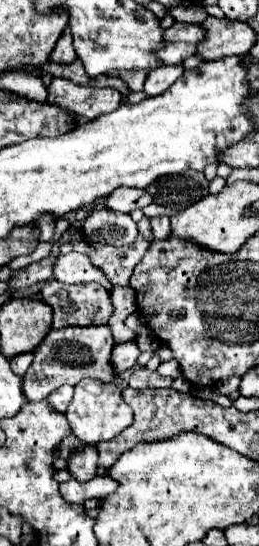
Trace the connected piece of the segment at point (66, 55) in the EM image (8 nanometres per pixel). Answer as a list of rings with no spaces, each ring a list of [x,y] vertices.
[[[69,27],[63,31],[61,39],[57,41],[57,47],[53,49],[49,61],[51,61],[51,63],[73,63],[73,61],[75,61],[75,51],[73,51]]]

